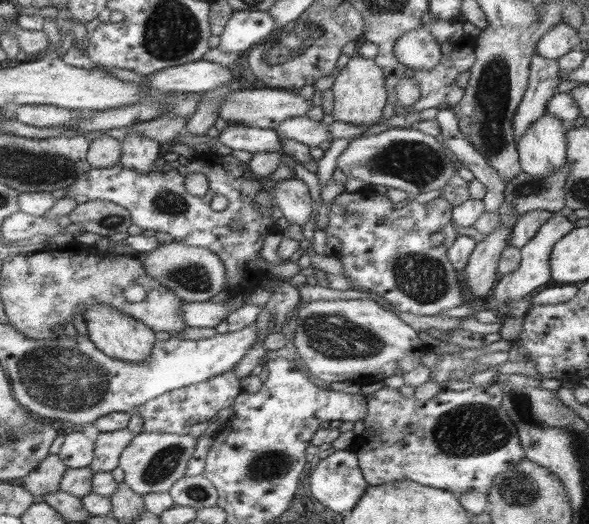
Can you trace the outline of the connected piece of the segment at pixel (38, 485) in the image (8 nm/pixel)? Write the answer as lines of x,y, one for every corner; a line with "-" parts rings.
50,454
24,478
23,488
34,498
34,503
42,501
42,496
59,490
60,480
66,470
57,456

